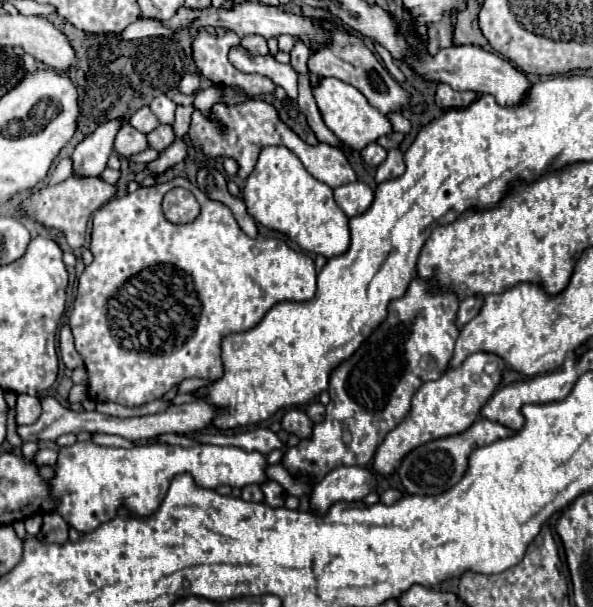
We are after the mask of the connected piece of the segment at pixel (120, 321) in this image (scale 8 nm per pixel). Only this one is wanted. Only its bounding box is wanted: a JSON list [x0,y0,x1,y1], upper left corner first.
[70,178,316,408]

